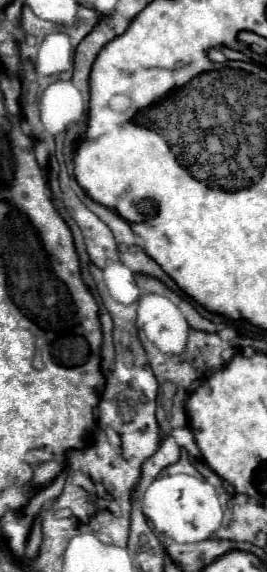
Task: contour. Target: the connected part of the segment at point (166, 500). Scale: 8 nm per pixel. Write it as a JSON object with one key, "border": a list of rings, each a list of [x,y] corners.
{"border":[[[184,474],[156,478],[144,494],[142,512],[158,532],[174,538],[176,542],[202,542],[222,524],[222,506],[214,486],[206,480]]]}

